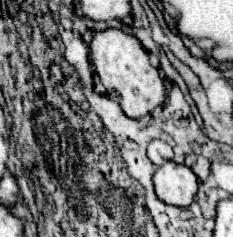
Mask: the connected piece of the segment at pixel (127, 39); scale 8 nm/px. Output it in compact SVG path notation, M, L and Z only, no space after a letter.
M105 29L95 33L91 41L91 63L95 73L101 77L107 87L107 95L115 99L127 117L139 119L151 113L155 107L165 101L165 81L157 67L149 63L149 53L143 49L141 41L135 35L123 33L121 29Z

